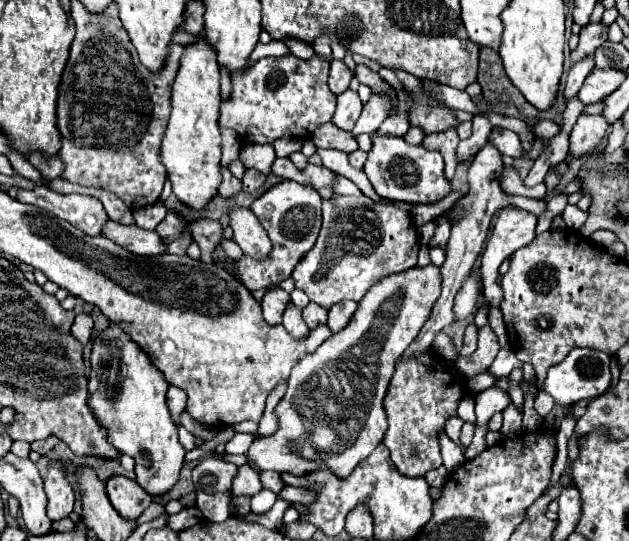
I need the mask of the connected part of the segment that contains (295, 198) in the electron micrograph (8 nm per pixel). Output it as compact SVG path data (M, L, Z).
M284 180L258 196L250 208L272 240L272 252L260 260L242 256L234 262L232 272L244 282L248 290L254 292L258 288L274 286L286 280L292 274L292 268L300 262L300 258L314 246L322 224L322 196L310 186Z

